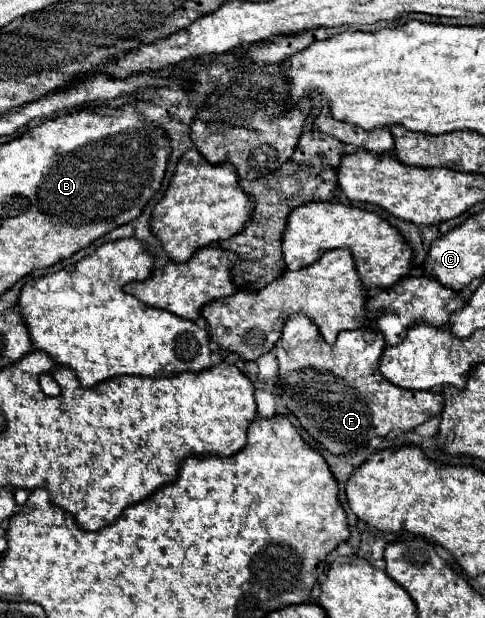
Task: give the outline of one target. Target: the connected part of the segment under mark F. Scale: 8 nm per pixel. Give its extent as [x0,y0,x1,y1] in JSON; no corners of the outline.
[274,316,442,454]

